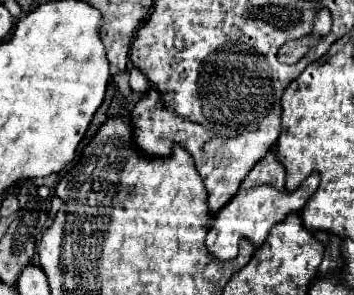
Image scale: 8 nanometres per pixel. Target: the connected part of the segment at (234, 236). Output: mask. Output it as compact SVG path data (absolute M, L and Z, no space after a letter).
M312 173L308 179L304 179L300 183L300 187L296 191L278 191L278 189L274 189L274 185L256 185L252 189L238 189L238 193L232 197L232 201L228 201L214 215L214 221L210 223L210 231L206 235L208 251L220 261L230 261L232 257L238 255L240 237L246 237L256 247L262 245L274 223L284 221L286 215L304 207L304 203L310 199L310 195L318 189L318 181L320 181L320 173Z

